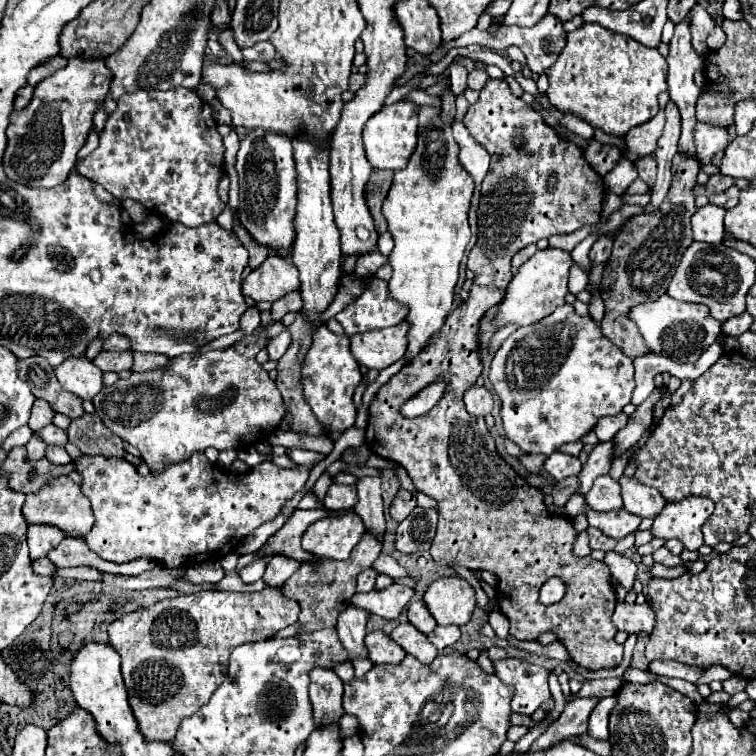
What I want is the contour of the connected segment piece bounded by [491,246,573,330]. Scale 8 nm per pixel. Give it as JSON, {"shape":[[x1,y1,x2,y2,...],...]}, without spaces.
{"shape":[[549,246,547,250,537,250,535,256,529,258,517,270,517,274,511,278,507,292,505,292,503,300,499,302,499,306,497,306,499,310,497,310,491,324,497,330,501,330,509,324,515,324,517,328,521,328,521,326,529,326,529,324,543,320,557,306,563,306,565,294,567,294,567,274,569,274,571,264,573,264,573,260,571,260,571,254,567,250,553,248,553,246]]}

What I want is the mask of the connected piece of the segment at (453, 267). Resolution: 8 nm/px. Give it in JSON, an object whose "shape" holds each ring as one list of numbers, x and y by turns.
{"shape":[[419,106,417,148,407,166,395,170,393,186,383,204,383,216,395,240,395,248,389,254,389,264,393,268,389,296,407,306,407,362,427,346,429,338,441,330,451,312,459,280,459,262,471,238,467,212,473,196,473,180,461,168,457,160,459,146,453,140,451,124,443,122,439,112,439,108]]}

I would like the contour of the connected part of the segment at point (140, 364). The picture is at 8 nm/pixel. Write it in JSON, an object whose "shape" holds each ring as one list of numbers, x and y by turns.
{"shape":[[133,352,133,360,135,364,131,366,131,372,147,372,149,370,157,370,157,368,165,368,171,358,165,354,143,354,143,352]]}

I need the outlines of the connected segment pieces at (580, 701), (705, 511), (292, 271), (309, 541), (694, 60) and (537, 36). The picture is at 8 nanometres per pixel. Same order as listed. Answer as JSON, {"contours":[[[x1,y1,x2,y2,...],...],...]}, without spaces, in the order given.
{"contours":[[[575,698,567,702,561,716,533,742,529,752,545,750,557,744,559,740,587,732,587,718,589,718,589,712,593,710,593,704,597,704,597,698]],[[689,496,679,502,669,502,661,516,655,516,651,532,657,538,677,538,685,550,699,550,703,544,701,524,711,516,715,504,709,498]],[[277,254,267,256,265,262,259,268,251,270,241,284,243,294,253,298,255,302,261,302,261,300,275,302,287,292,297,288,299,288,297,268,293,268,291,260,281,258]],[[349,510,347,514,337,516,337,518,323,518,323,520,313,522,303,534,303,550,309,550,313,556,321,556,321,558,345,560,349,558,349,552,353,550,353,546,361,540,363,532,365,532,365,526,363,526,361,516]],[[687,16,685,20,681,20,677,26,675,26,675,34,669,42,669,56,667,56,667,84,669,84,669,94,671,94,671,100,677,104,679,112,681,112,681,138,679,138,679,150,681,152,687,152,687,154,693,154,695,156,695,146,693,146,693,126,695,126,695,102,701,94,701,90,695,86,693,82,693,74,697,70,703,70,705,64,703,64,703,56,693,48,691,44,691,30,689,30,689,24,691,24,691,18]],[[547,14,541,22,537,22,533,28,517,28,517,26,501,26,495,34,487,34,487,32,481,32,477,28,473,28,471,32,467,32,465,36,452,40,450,42,442,42,440,47,446,50,451,48,463,48,469,46,469,44,481,44,481,46,487,46,491,50,505,50,505,42,515,42,521,52,525,54,527,58,527,66,531,72,537,72,537,74,543,74,549,66,555,64,559,52,561,52,561,42,565,42,565,32,561,28,561,22,553,18,553,14]]]}

